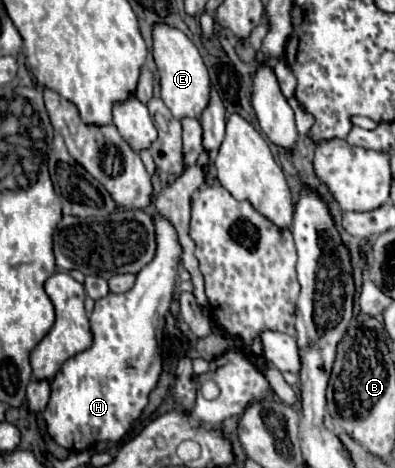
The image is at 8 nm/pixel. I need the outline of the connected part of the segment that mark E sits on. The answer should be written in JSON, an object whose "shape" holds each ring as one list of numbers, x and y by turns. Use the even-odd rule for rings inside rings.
{"shape":[[154,23,152,39,154,39,152,53,162,85,162,101,176,119,202,117,202,111,210,101,210,77,198,47,188,39,184,31,176,27,166,27,166,23]]}

